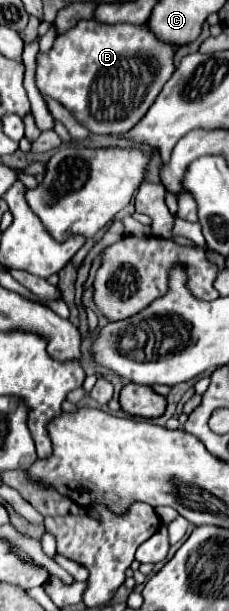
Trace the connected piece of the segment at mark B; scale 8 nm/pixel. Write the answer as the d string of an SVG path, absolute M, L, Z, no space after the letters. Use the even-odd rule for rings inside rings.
M80 20L74 28L54 40L54 46L48 54L38 54L36 84L40 94L46 94L64 104L64 108L92 134L124 134L126 130L132 130L140 118L144 118L162 86L172 76L174 52L174 46L158 42L144 24L108 26L94 20Z

